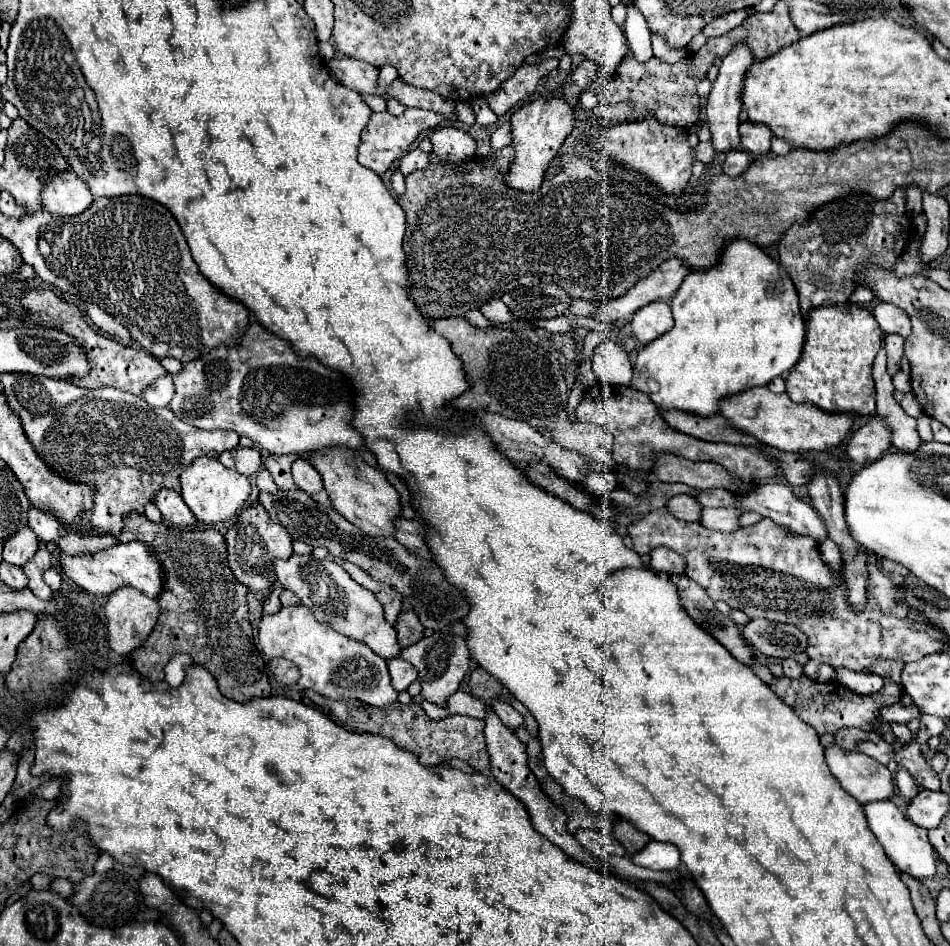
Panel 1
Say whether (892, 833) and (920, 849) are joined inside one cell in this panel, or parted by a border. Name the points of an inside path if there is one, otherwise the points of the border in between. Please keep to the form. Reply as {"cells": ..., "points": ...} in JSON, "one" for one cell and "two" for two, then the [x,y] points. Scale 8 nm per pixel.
{"cells":"one","points":[[906,836]]}

